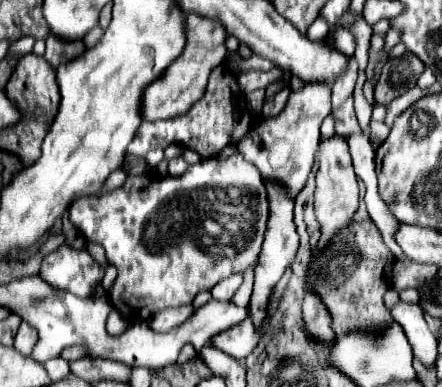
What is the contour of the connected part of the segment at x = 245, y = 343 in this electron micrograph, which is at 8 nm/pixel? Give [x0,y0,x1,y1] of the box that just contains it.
[212,316,270,360]

